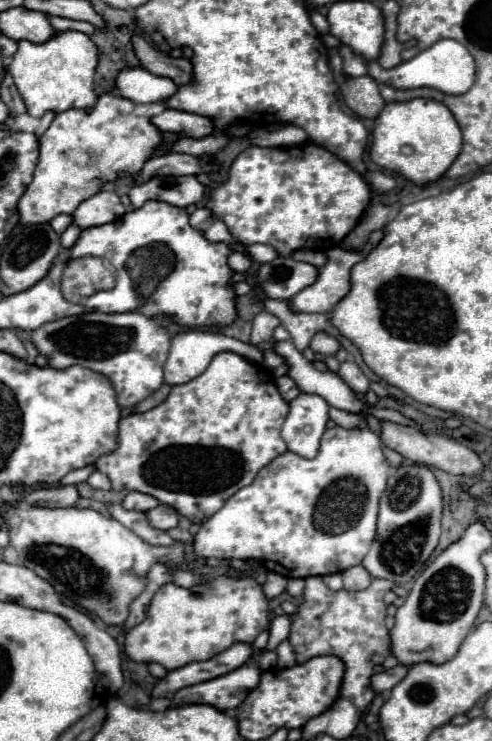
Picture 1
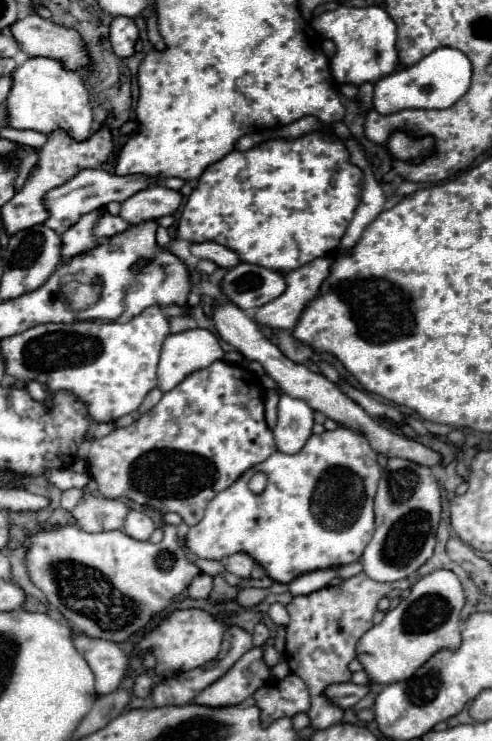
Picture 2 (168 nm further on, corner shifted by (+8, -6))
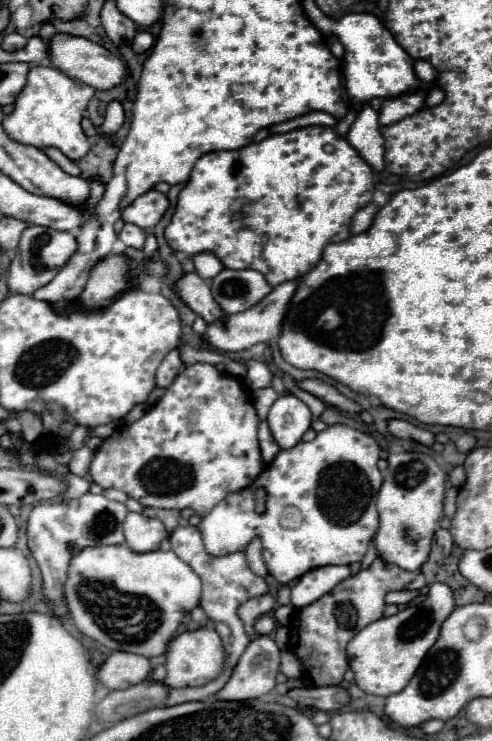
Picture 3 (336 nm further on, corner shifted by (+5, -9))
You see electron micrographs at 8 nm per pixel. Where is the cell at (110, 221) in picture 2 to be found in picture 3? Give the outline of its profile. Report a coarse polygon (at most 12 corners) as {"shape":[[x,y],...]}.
{"shape":[[125,224],[119,240],[131,248],[143,248],[145,232]]}

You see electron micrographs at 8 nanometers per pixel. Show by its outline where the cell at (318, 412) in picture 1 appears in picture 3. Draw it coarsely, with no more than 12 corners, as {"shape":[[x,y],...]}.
{"shape":[[279,396],[267,414],[281,450],[297,446],[311,428],[299,398]]}

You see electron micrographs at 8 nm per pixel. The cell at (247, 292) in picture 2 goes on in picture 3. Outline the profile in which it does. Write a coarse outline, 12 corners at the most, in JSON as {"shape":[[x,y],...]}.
{"shape":[[221,270],[211,292],[227,314],[273,290],[257,270]]}

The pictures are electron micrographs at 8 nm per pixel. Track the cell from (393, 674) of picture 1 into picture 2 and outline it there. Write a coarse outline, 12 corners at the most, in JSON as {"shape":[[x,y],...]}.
{"shape":[[328,685],[326,699],[340,707],[354,707],[368,685]]}

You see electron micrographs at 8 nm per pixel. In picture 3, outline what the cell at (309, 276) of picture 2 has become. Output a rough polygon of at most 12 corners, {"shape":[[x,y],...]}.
{"shape":[[299,280],[275,286],[257,306],[209,324],[223,352],[277,338]]}

